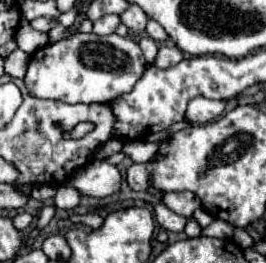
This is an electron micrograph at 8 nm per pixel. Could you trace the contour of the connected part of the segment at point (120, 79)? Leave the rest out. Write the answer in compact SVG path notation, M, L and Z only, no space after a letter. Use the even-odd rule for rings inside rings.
M73 33L49 43L29 57L25 87L33 97L59 99L65 103L107 103L133 89L147 61L139 43L117 33L99 37L95 33Z

